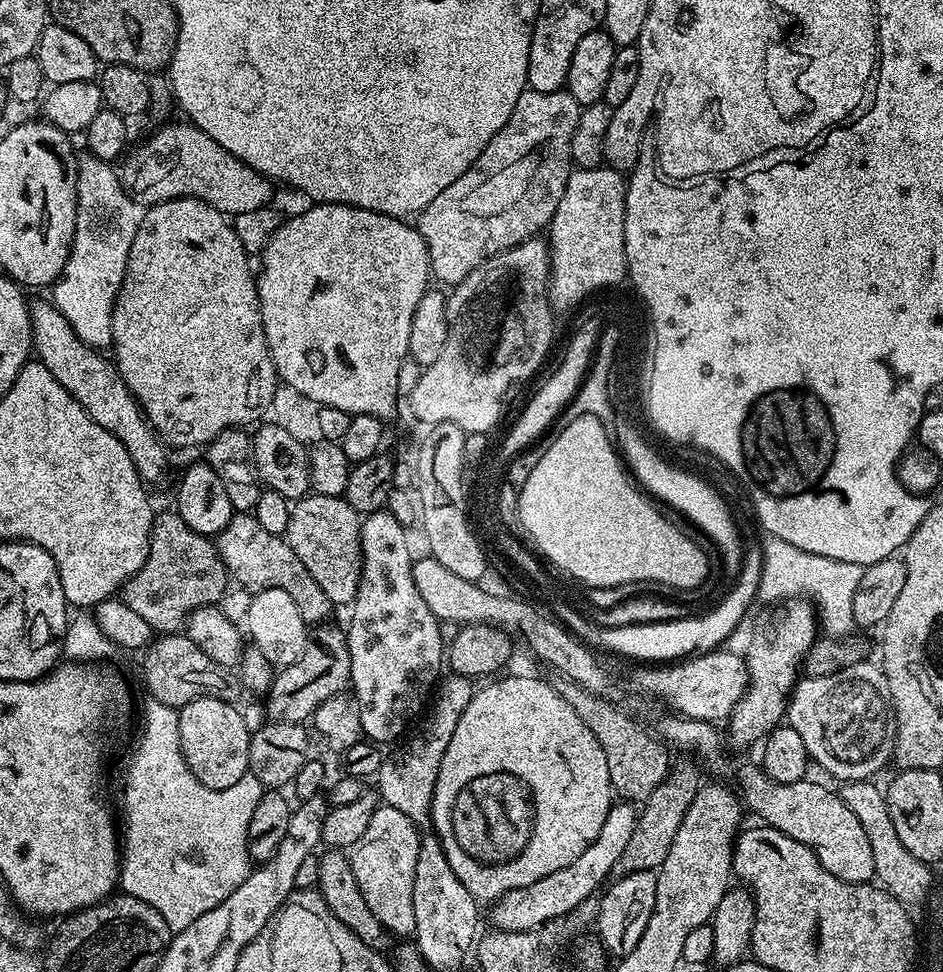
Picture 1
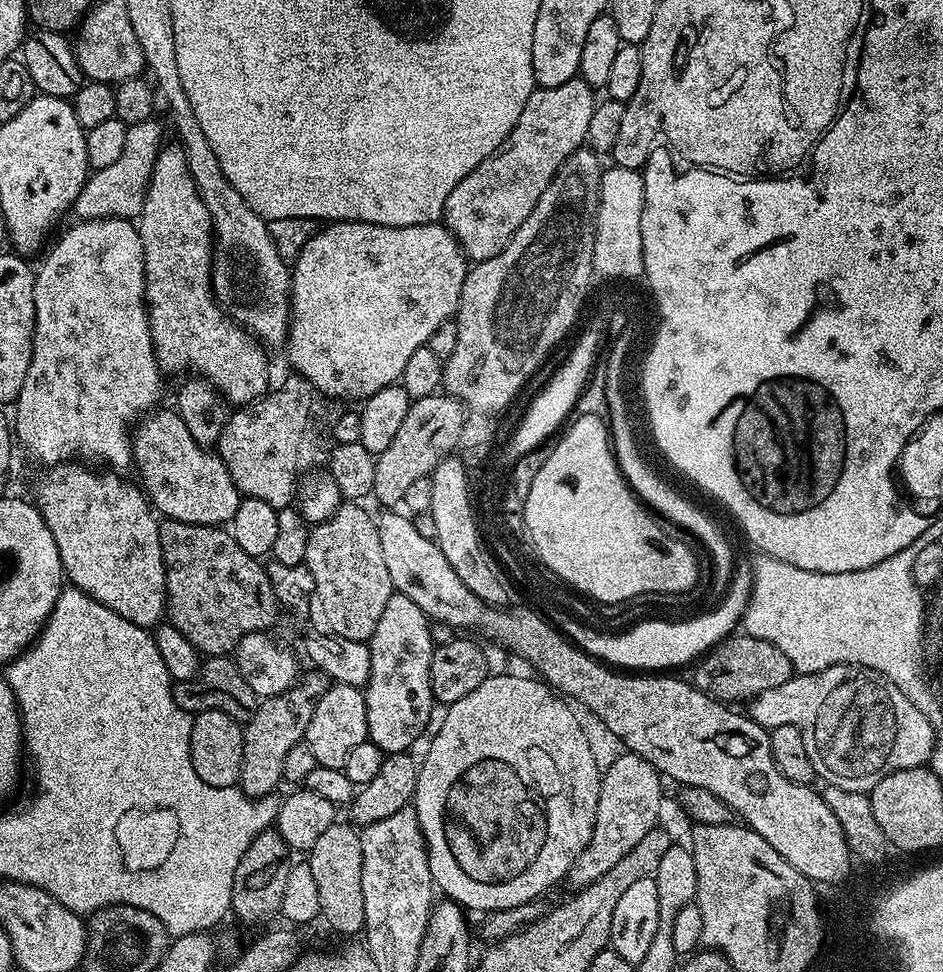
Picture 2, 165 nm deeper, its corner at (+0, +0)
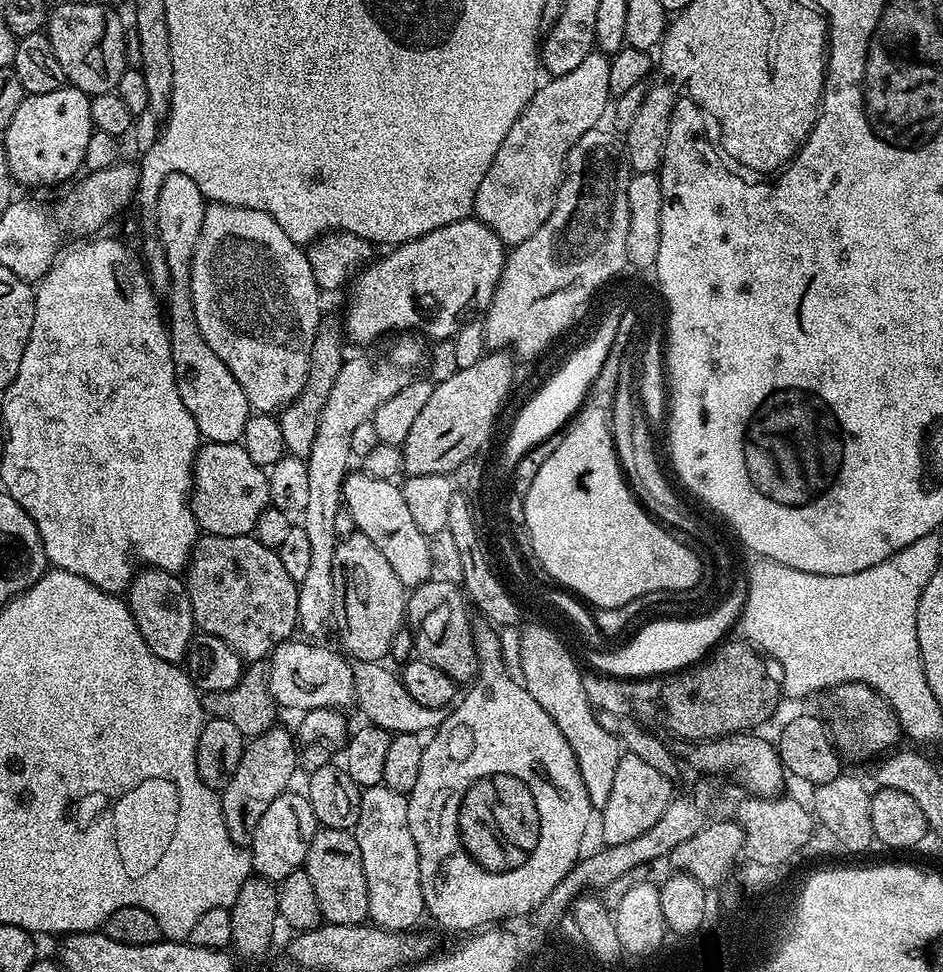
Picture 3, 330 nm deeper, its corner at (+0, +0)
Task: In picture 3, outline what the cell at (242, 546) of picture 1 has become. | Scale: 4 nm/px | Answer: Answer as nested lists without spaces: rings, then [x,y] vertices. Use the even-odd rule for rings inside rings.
[[[355,661],[352,664],[352,673],[356,683],[355,707],[360,707],[363,719],[369,724],[378,726],[382,730],[393,734],[405,732],[406,734],[431,734],[442,726],[448,717],[448,708],[435,708],[434,706],[421,706],[421,704],[406,691],[395,671],[391,672],[381,661]]]

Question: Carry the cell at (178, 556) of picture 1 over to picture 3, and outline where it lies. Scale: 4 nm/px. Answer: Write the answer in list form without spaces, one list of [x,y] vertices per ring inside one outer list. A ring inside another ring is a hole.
[[[207,534],[201,535],[195,546],[192,547],[192,557],[188,559],[188,566],[183,573],[182,579],[186,590],[190,594],[190,606],[192,613],[196,619],[196,626],[199,631],[206,634],[214,634],[214,638],[222,638],[222,642],[226,642],[228,646],[233,648],[240,656],[241,660],[245,662],[260,662],[272,655],[272,651],[285,640],[293,639],[294,633],[298,628],[298,621],[300,615],[298,614],[298,594],[300,589],[298,581],[290,578],[290,573],[282,566],[282,558],[279,551],[275,547],[267,548],[260,540],[255,540],[255,535],[249,534],[247,536],[209,536]]]

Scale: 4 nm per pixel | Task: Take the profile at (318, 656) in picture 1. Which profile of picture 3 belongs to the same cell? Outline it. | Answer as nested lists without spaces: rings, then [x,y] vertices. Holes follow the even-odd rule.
[[[273,726],[245,743],[241,762],[227,786],[219,793],[226,830],[235,844],[251,845],[254,830],[262,822],[262,814],[281,794],[289,789],[299,765],[298,748],[293,733]]]

